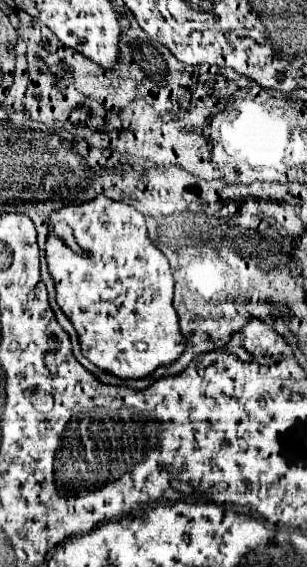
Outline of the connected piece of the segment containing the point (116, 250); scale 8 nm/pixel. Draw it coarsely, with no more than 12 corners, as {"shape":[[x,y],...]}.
{"shape":[[63,206],[47,264],[83,356],[147,378],[187,348],[145,216]]}

